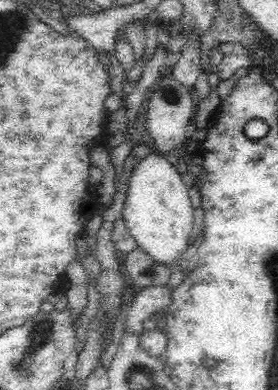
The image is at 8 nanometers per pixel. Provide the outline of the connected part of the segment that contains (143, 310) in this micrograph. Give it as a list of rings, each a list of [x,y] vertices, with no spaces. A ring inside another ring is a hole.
[[[146,286],[141,288],[133,302],[129,303],[129,312],[125,320],[125,329],[129,335],[139,337],[143,331],[143,322],[151,318],[155,312],[164,313],[170,303],[171,289],[167,286]]]

